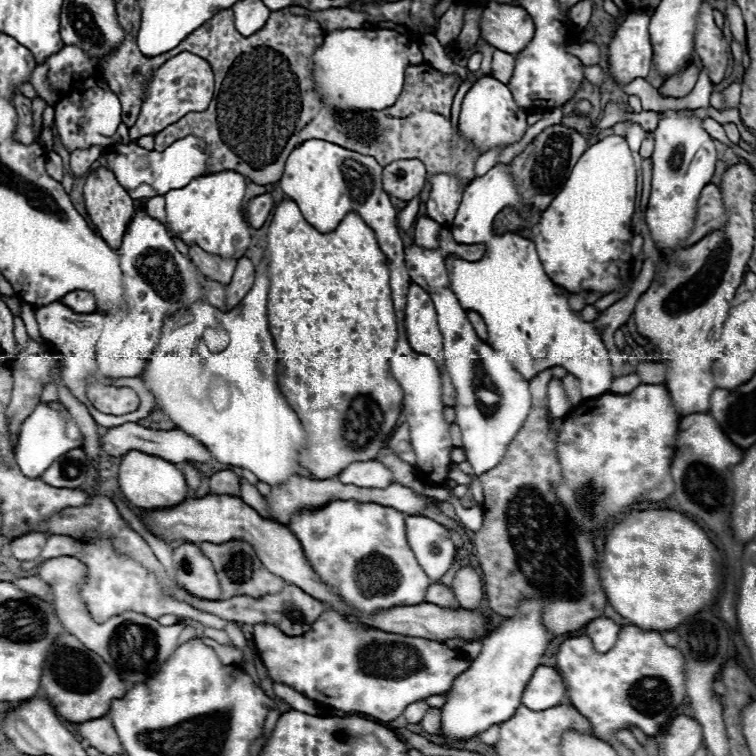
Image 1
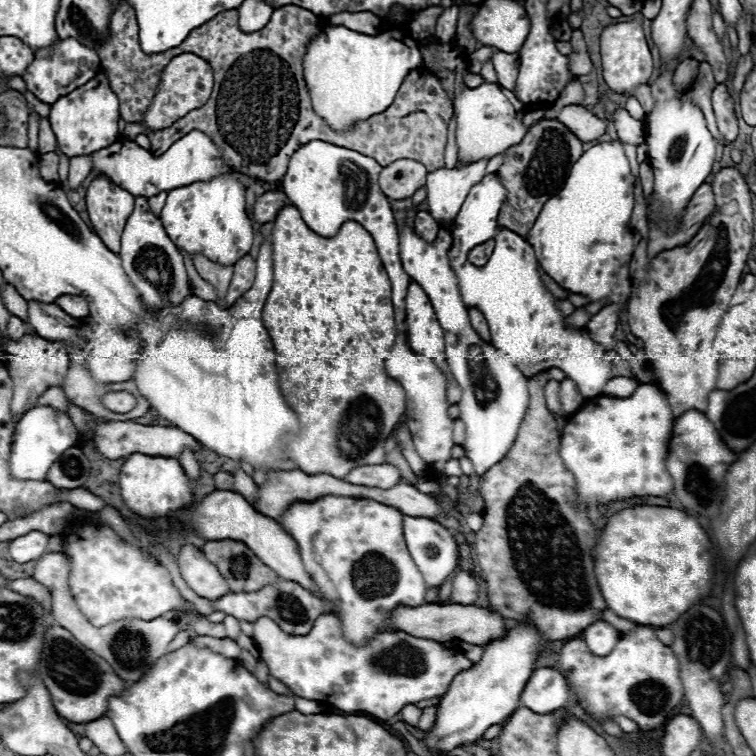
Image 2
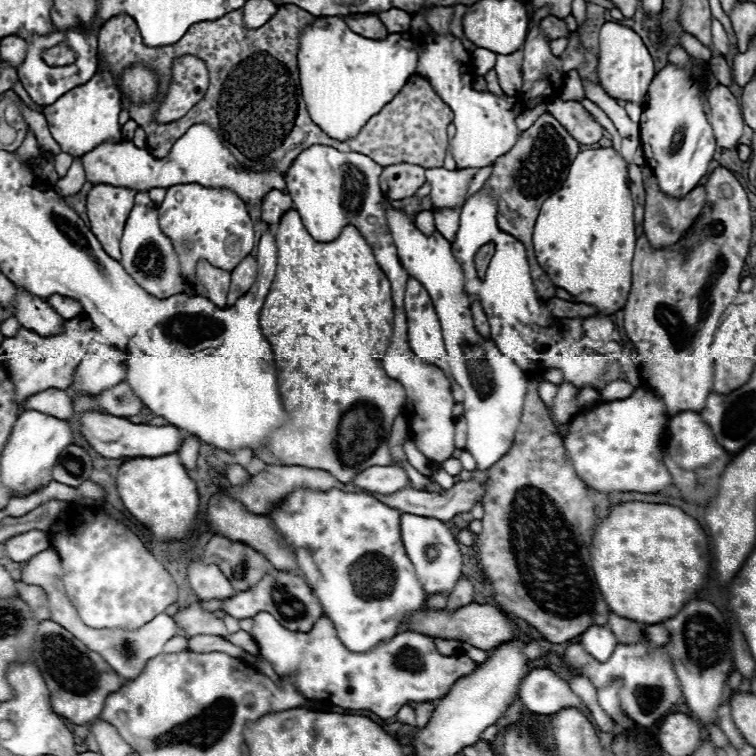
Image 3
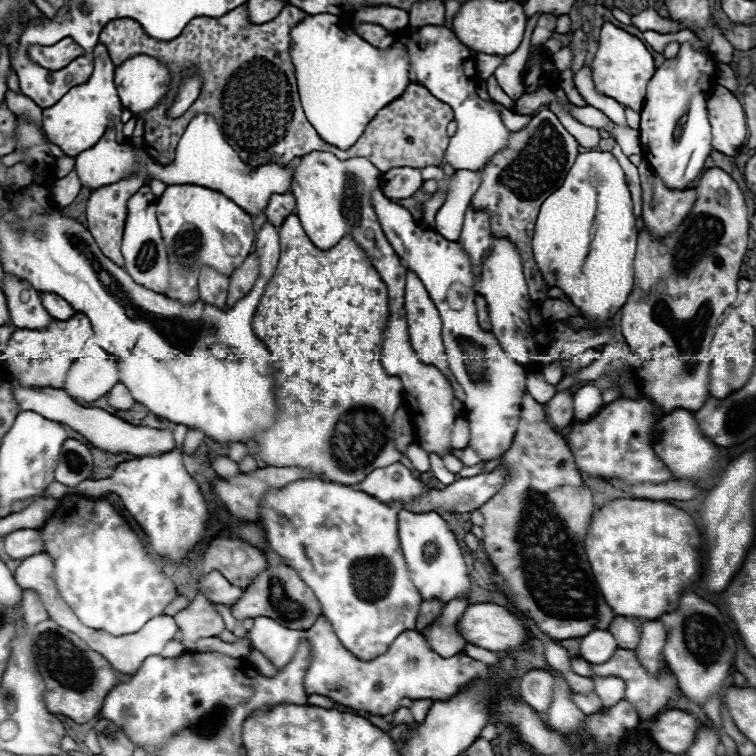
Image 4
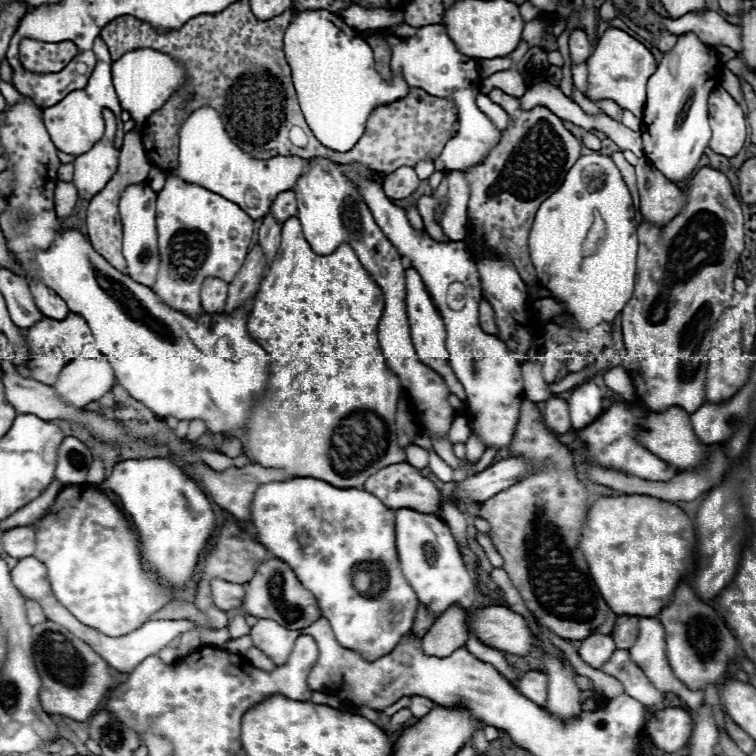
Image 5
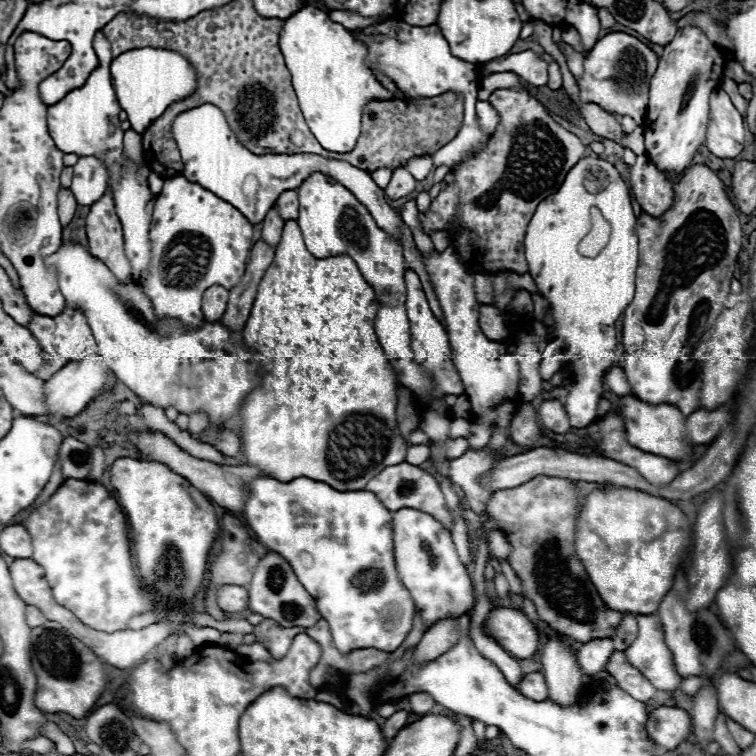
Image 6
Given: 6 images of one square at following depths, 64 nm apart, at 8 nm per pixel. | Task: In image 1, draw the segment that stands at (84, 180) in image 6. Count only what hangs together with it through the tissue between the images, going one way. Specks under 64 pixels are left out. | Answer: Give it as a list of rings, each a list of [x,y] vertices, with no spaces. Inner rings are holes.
[[[196,136],[182,138],[180,142],[174,142],[168,146],[164,152],[156,150],[144,150],[138,144],[128,144],[128,146],[110,146],[104,152],[106,158],[106,168],[110,168],[118,182],[128,190],[134,200],[140,198],[152,198],[152,196],[164,196],[170,190],[184,188],[192,178],[204,176],[206,172],[206,146],[200,142]]]

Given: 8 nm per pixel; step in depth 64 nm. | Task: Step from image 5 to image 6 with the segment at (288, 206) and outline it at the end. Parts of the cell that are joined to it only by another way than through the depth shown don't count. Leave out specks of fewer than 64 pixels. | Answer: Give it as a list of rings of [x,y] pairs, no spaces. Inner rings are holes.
[[[286,190],[276,200],[276,210],[284,220],[296,220],[298,218],[298,194],[296,190]]]

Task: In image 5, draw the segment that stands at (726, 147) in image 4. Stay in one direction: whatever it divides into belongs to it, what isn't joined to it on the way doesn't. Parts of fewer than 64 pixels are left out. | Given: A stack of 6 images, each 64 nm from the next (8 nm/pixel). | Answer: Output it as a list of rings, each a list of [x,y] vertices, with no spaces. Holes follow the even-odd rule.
[[[718,86],[710,94],[708,114],[710,114],[710,126],[712,126],[710,148],[716,154],[734,158],[746,142],[744,110],[722,86]]]

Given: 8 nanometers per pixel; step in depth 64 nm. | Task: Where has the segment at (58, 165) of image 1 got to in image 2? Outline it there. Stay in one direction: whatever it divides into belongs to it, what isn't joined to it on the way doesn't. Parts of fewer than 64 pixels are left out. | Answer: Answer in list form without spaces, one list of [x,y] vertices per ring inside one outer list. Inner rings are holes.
[[[48,152],[48,154],[42,154],[40,156],[40,172],[42,172],[42,178],[48,178],[48,180],[54,180],[58,182],[58,154],[56,152]]]

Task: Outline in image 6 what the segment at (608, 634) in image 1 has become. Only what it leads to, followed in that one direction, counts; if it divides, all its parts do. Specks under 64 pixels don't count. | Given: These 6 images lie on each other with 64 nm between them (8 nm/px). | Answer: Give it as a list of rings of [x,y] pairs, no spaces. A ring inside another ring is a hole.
[[[596,638],[596,640],[582,644],[582,648],[578,650],[578,662],[580,662],[582,670],[588,676],[592,676],[592,674],[604,670],[612,652],[614,652],[614,644],[610,638]]]

